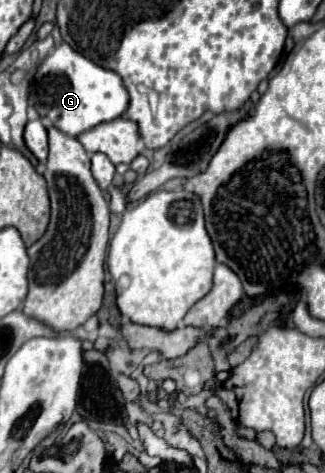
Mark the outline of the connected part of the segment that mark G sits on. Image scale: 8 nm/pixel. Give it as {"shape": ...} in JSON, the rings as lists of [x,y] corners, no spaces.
{"shape":[[[63,42],[61,46],[53,48],[37,68],[31,100],[43,120],[69,136],[79,136],[101,122],[119,118],[127,110],[129,94],[119,74],[93,64]]]}

